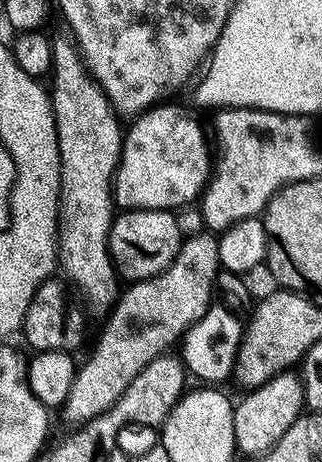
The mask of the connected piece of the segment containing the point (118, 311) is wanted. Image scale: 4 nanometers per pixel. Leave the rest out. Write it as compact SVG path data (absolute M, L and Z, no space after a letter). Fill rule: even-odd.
M212 233L192 235L183 240L180 251L166 270L149 279L129 282L119 292L108 320L96 339L96 348L85 363L76 368L74 385L66 397L62 414L72 425L88 423L109 411L124 390L142 373L150 361L179 344L185 331L200 320L214 303L216 277L222 266L217 236Z

